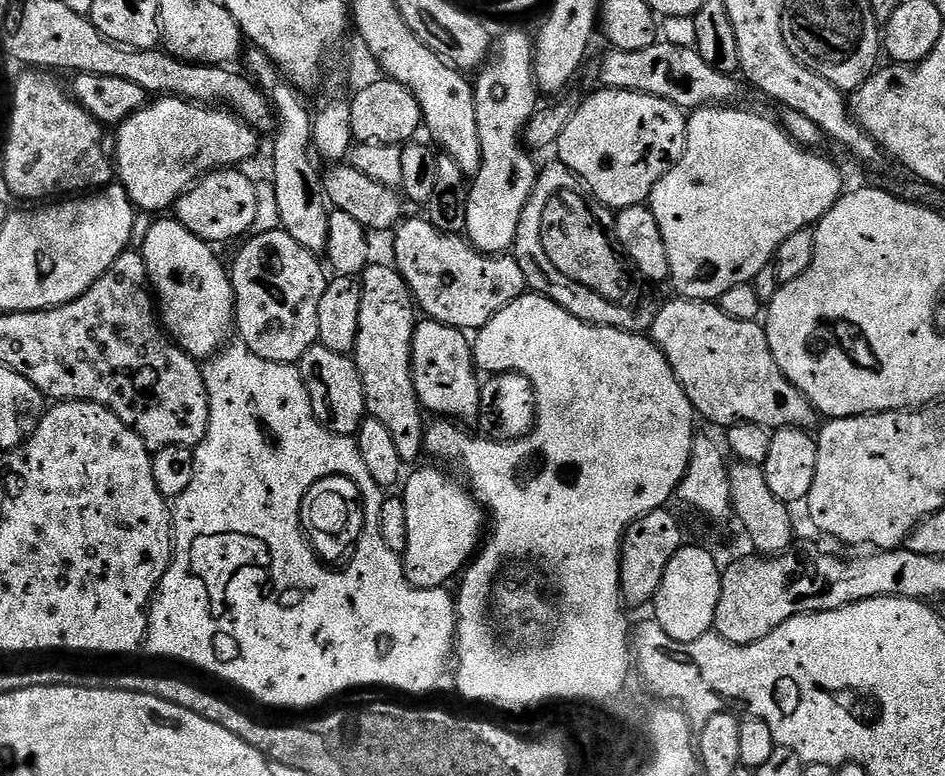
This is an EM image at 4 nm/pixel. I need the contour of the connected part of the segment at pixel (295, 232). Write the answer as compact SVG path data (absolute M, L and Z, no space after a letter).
M252 50L247 56L247 71L254 77L260 91L268 97L268 103L274 113L276 137L272 140L270 182L274 186L274 198L278 198L280 228L290 234L290 238L294 238L298 246L317 254L327 253L330 205L328 197L324 194L321 173L316 173L317 161L314 159L312 143L313 113L309 105L308 108L304 105L304 100L300 97L303 96L301 89L273 64L268 55L259 50Z

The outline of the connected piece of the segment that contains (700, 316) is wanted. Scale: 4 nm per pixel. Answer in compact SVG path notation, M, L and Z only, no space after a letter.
M675 298L669 304L661 303L650 329L650 339L658 345L662 354L670 362L682 390L690 398L697 417L721 424L724 430L737 422L757 424L769 430L777 428L802 428L812 430L817 427L818 413L806 397L782 374L774 354L770 354L770 342L764 332L763 323L754 320L730 318L722 311L719 303L706 300L686 300Z

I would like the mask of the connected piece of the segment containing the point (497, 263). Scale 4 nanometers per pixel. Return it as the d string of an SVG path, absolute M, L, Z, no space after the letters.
M427 218L401 219L394 235L391 257L394 267L407 282L412 299L427 319L461 330L478 330L498 310L525 295L522 266L518 266L515 255L482 253L463 235L438 231Z

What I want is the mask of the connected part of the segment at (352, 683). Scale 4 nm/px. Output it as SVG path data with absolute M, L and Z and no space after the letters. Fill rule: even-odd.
M229 342L211 357L203 365L204 381L206 382L206 394L208 395L208 405L210 406L210 422L206 430L206 438L201 444L196 445L192 457L194 458L194 478L190 478L190 486L186 486L186 490L182 490L182 494L176 497L171 505L172 514L172 561L166 570L166 574L162 578L162 582L156 588L156 595L152 597L152 603L148 609L148 635L146 637L147 651L152 651L156 656L169 656L172 660L185 660L188 664L193 664L196 668L201 668L204 672L213 672L216 676L221 676L224 680L229 680L236 688L241 688L244 692L249 692L256 700L261 700L264 704L273 704L276 708L312 708L315 704L320 704L323 700L328 700L331 696L336 696L339 692L348 692L351 688L368 688L371 684L381 684L384 688L401 688L404 692L428 692L440 680L440 675L447 666L447 656L451 657L456 644L456 602L453 593L447 587L442 588L414 588L404 573L404 561L401 553L390 550L390 546L386 546L386 542L382 542L382 534L378 526L378 514L382 514L382 502L386 499L385 493L374 482L374 478L370 478L370 470L366 470L366 462L362 462L362 454L360 447L356 444L355 439L342 434L334 434L326 426L322 426L318 422L318 418L314 414L314 406L310 402L310 394L306 390L306 386L302 382L302 374L299 367L294 364L283 364L282 362L270 362L266 358L258 358L258 354L254 354L254 350L247 348L242 342ZM327 476L345 476L350 478L358 486L360 497L364 499L364 529L360 535L360 541L354 545L354 551L351 553L348 565L341 572L331 572L331 567L325 566L320 557L312 550L312 545L308 543L304 529L300 526L300 511L302 510L302 502L304 495L310 490L310 486L314 486L314 482L318 482Z

